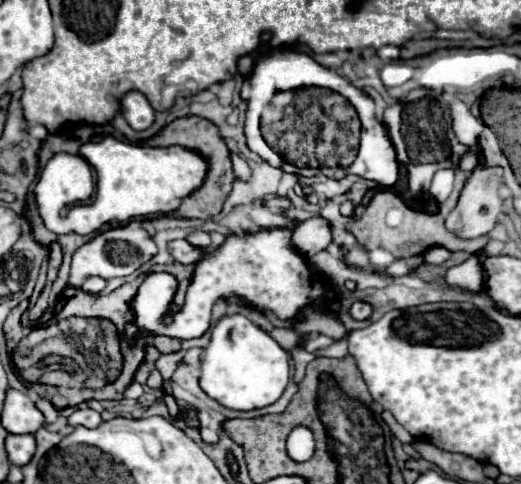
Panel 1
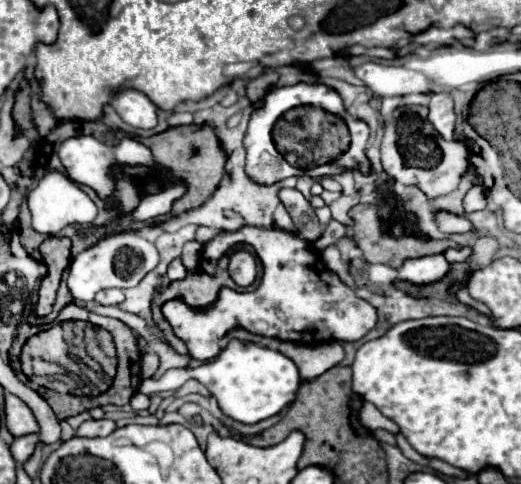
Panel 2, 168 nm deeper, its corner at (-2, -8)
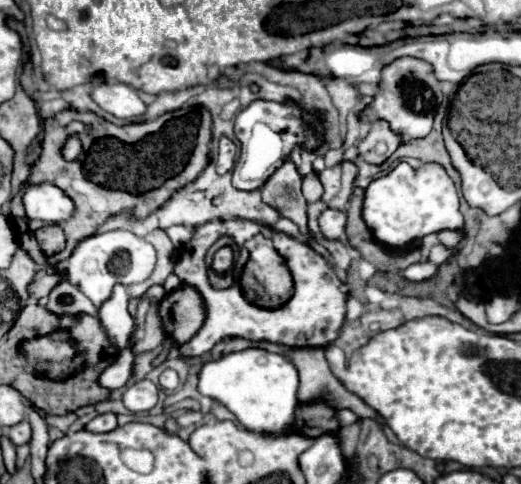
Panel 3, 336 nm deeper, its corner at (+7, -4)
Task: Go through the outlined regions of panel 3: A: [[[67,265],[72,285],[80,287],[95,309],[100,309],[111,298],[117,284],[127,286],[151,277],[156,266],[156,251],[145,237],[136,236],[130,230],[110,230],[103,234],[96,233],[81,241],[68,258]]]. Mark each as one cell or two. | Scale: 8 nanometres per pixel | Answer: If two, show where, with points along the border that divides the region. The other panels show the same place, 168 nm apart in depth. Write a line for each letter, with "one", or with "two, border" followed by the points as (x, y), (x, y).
A: one

